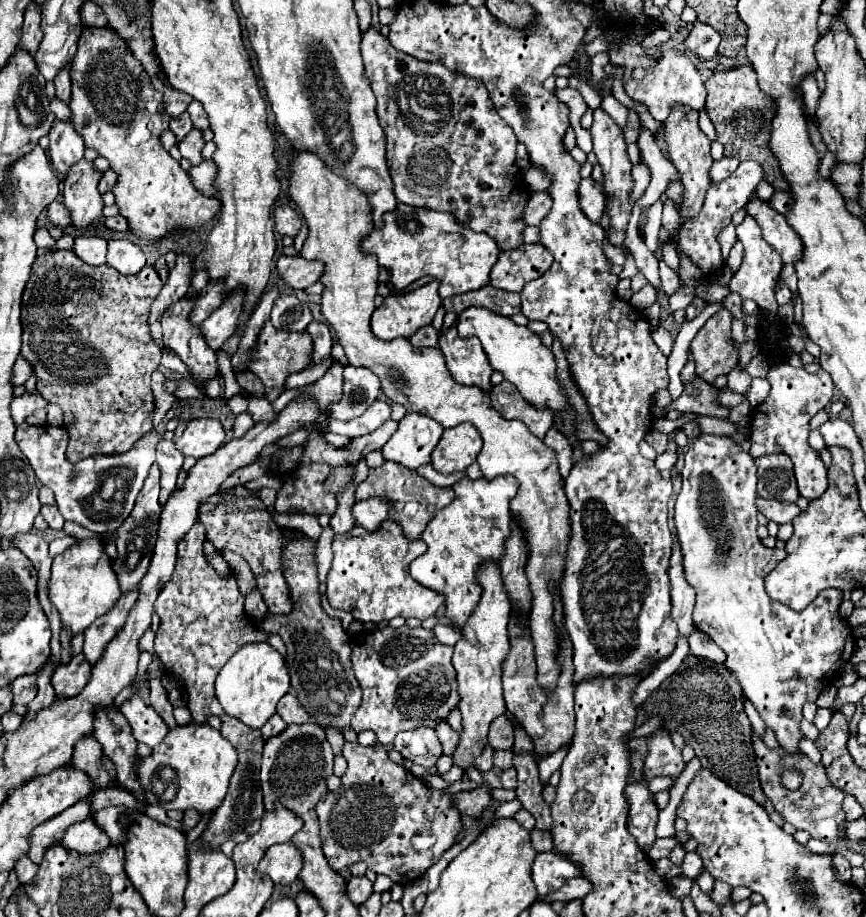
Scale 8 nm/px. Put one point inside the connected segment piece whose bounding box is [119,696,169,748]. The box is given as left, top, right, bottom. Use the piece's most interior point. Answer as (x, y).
(148, 727)

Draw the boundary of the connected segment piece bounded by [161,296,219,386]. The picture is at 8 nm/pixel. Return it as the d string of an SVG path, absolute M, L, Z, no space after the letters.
M183 296L181 300L177 300L175 304L171 304L171 306L163 312L163 316L161 316L163 344L179 354L179 358L187 364L187 368L189 368L189 372L193 374L193 378L197 380L197 384L203 386L203 380L209 380L209 378L213 378L213 376L219 374L219 366L217 366L215 352L207 346L205 336L201 334L201 328L195 326L195 324L191 322L191 318L189 318L193 306L195 306L195 298Z

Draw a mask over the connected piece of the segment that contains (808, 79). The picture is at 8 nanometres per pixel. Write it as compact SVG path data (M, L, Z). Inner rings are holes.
M807 75L801 82L800 87L803 92L803 101L806 106L806 112L811 116L815 116L815 124L819 126L816 118L816 108L818 99L821 94L814 75Z

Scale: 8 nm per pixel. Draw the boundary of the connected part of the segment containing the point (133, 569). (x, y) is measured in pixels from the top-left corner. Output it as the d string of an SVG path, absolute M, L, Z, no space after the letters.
M157 464L151 466L151 472L145 480L145 486L141 488L135 508L131 512L131 516L123 522L123 526L119 528L119 532L115 532L115 544L117 544L117 558L113 560L113 570L117 574L121 592L131 592L137 588L139 580L145 576L147 572L147 564L151 558L151 544L155 544L155 520L159 520L159 468Z

